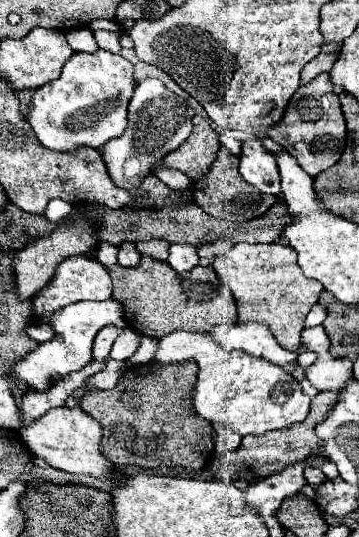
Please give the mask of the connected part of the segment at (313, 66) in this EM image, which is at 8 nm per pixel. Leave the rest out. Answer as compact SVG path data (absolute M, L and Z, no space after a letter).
M318 54L314 60L310 60L302 68L302 72L300 72L300 86L308 84L310 80L314 80L322 72L330 72L334 62L336 62L336 54Z

